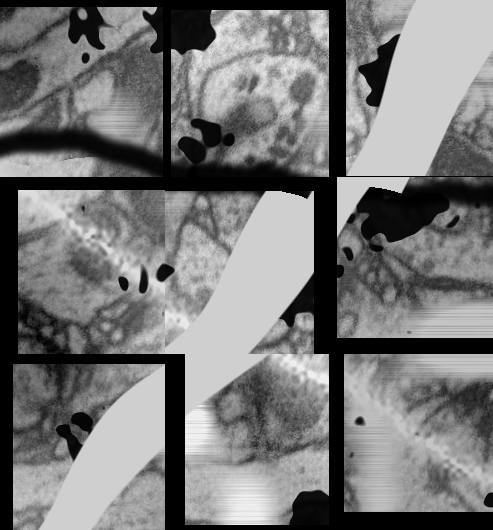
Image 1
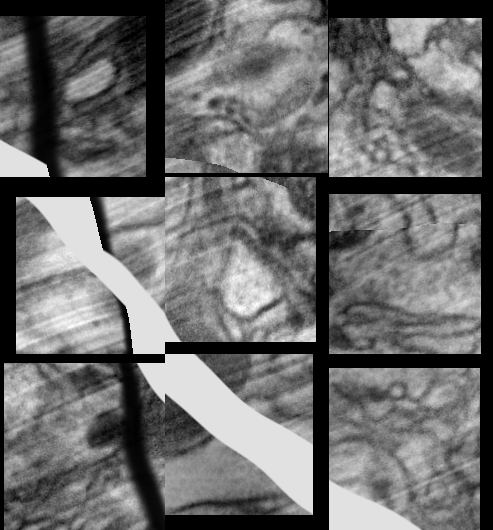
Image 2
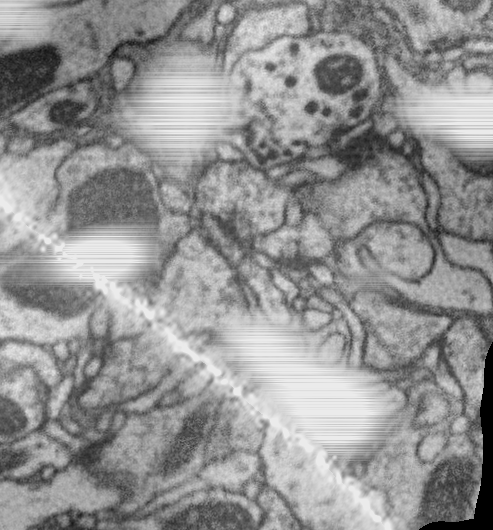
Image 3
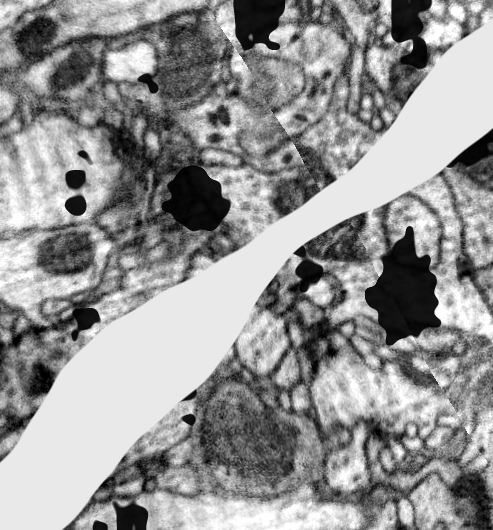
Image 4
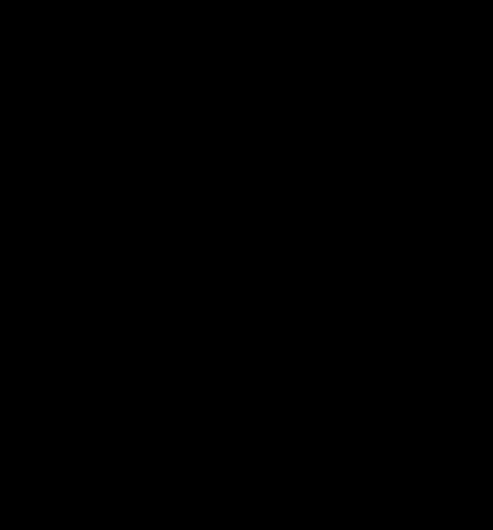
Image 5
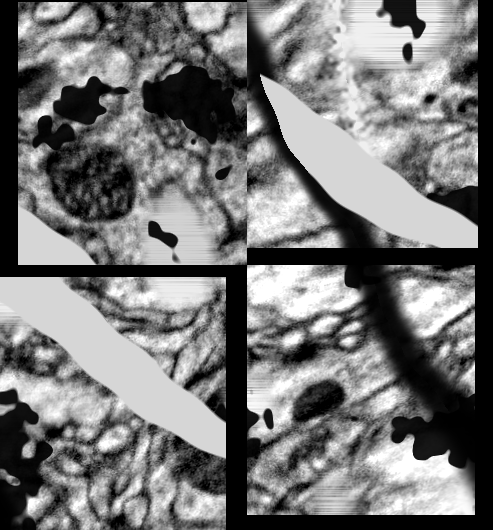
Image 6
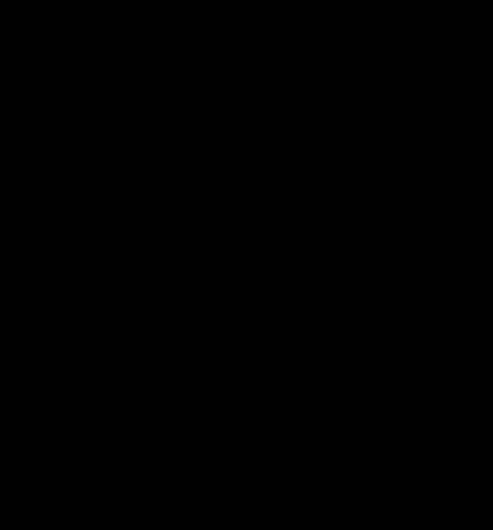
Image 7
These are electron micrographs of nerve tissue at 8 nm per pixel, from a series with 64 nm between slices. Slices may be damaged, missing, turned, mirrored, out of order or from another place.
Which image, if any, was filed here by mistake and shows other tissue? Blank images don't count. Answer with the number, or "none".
none

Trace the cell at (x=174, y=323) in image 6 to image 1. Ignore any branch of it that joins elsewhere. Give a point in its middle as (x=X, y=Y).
(x=435, y=301)

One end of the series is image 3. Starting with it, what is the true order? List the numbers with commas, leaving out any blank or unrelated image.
3, 1, 4, 2, 6

